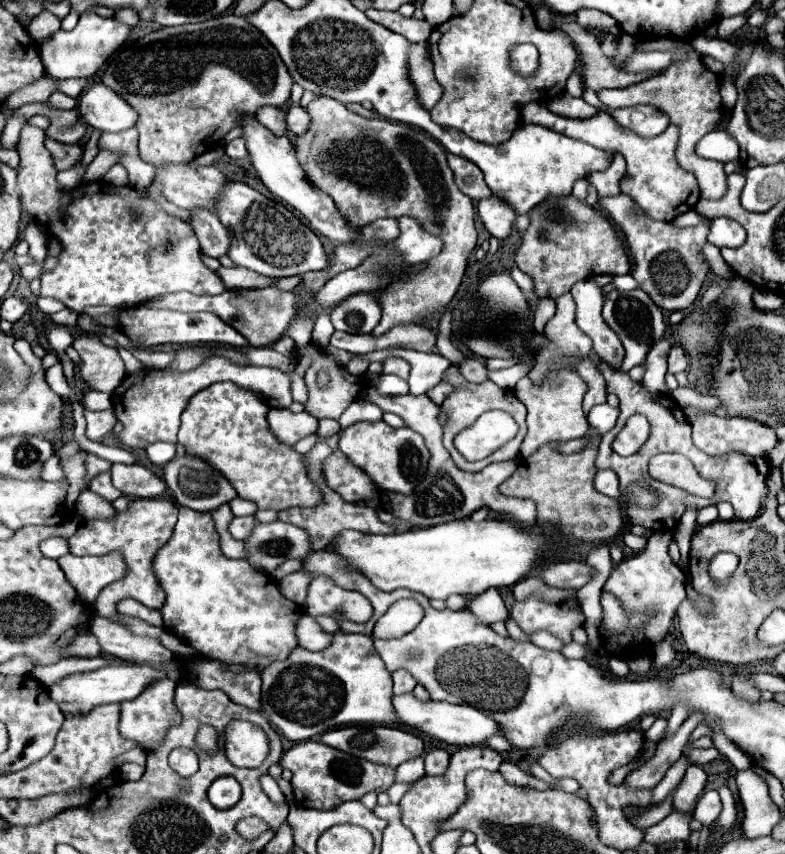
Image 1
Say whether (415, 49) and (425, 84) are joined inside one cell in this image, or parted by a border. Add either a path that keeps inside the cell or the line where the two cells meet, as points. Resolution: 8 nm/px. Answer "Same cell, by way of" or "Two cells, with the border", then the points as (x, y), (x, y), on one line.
Same cell, by way of (415, 67)

